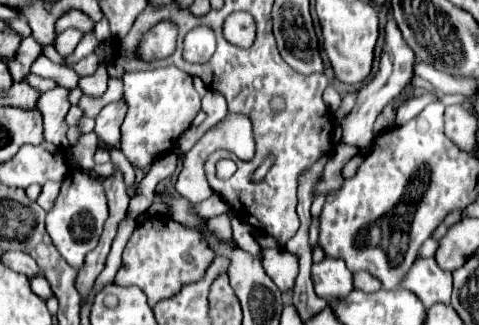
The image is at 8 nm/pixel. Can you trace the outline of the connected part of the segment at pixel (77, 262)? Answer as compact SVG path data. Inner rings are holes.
M71 170L67 178L61 184L61 192L55 200L55 206L47 212L47 232L57 248L57 252L73 266L75 270L81 270L85 256L97 246L99 236L103 232L103 224L107 220L107 198L103 192L103 186L95 180L91 180L81 170Z

